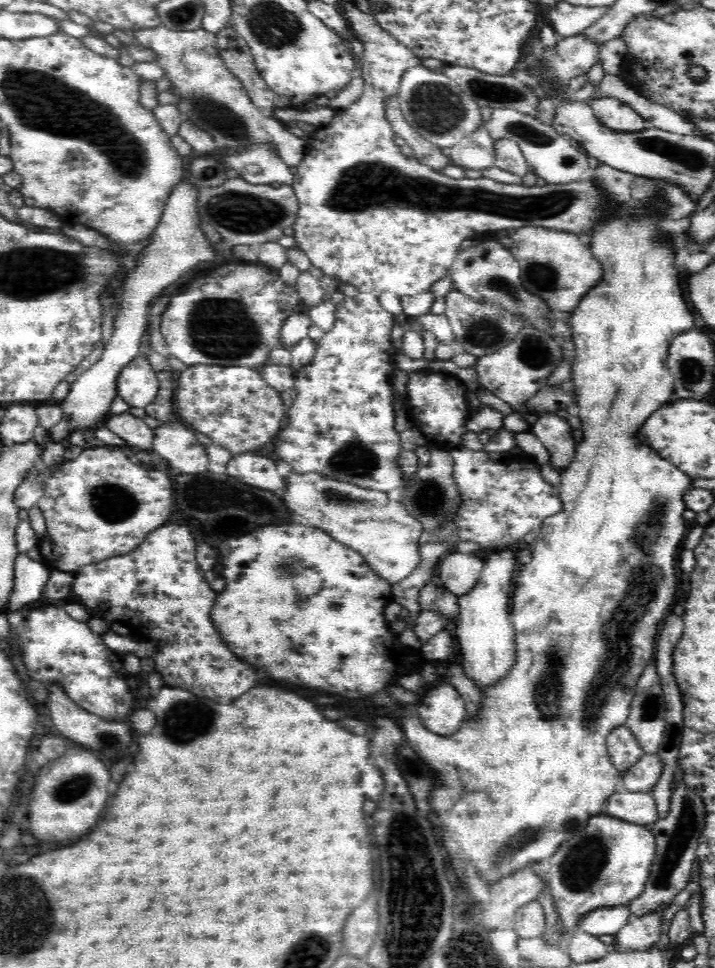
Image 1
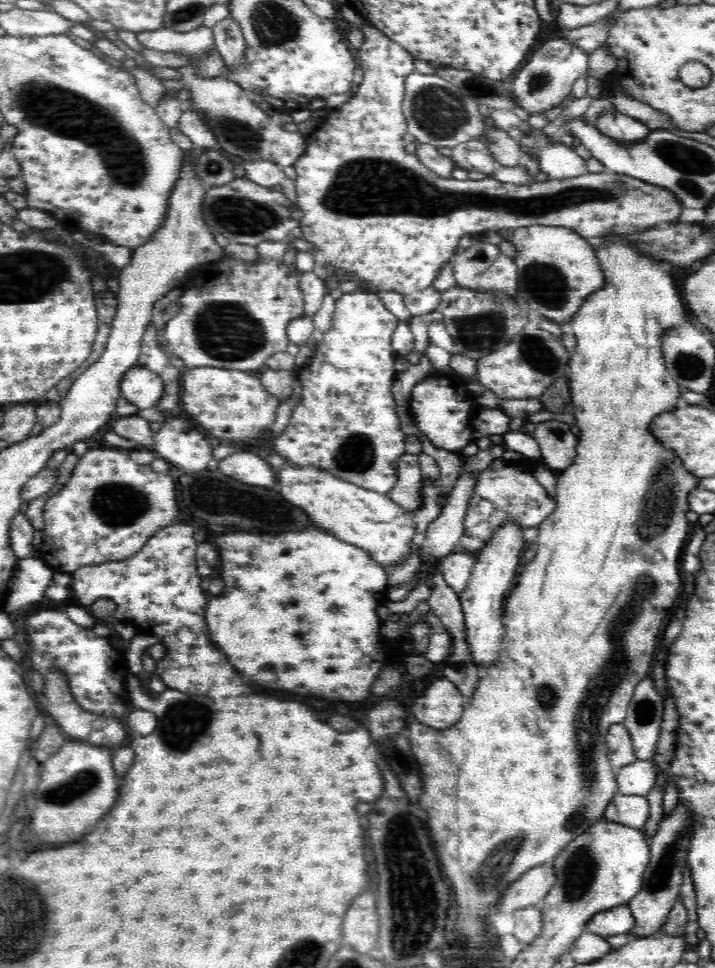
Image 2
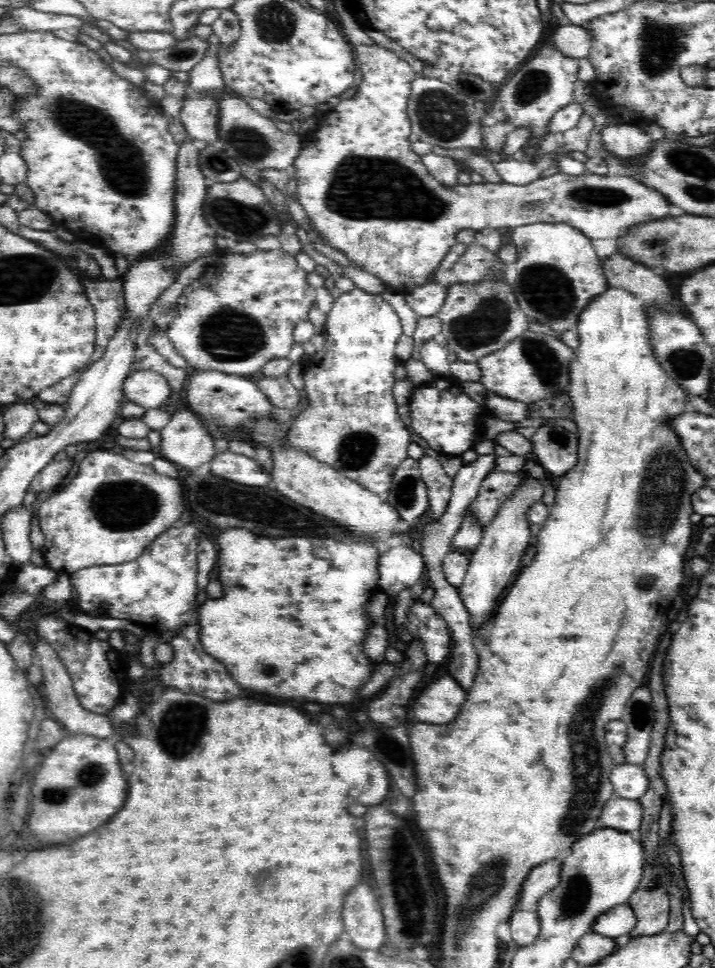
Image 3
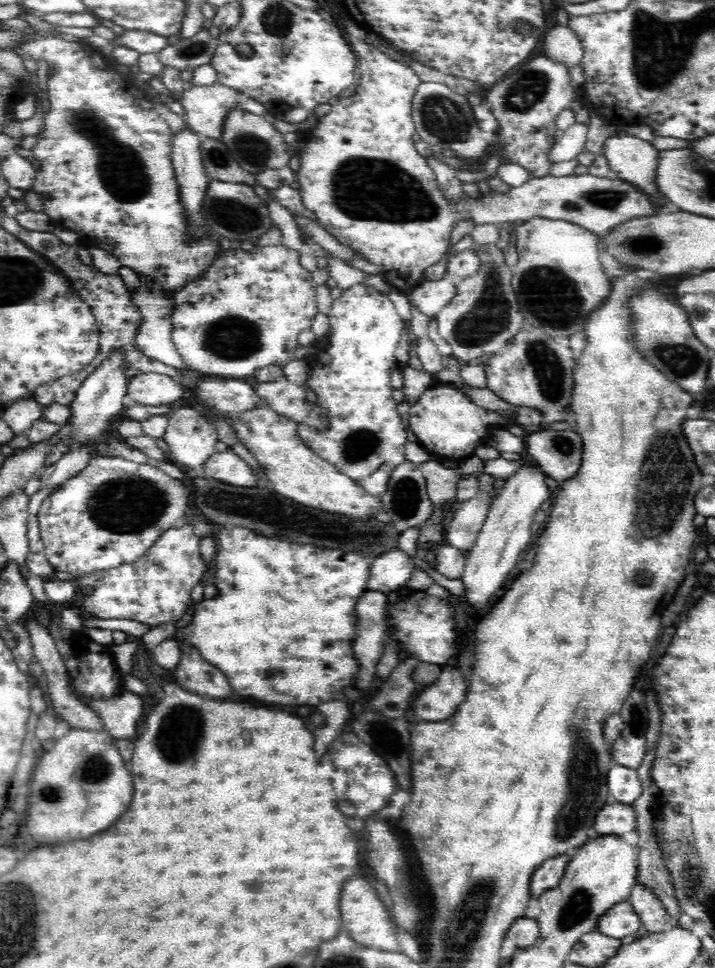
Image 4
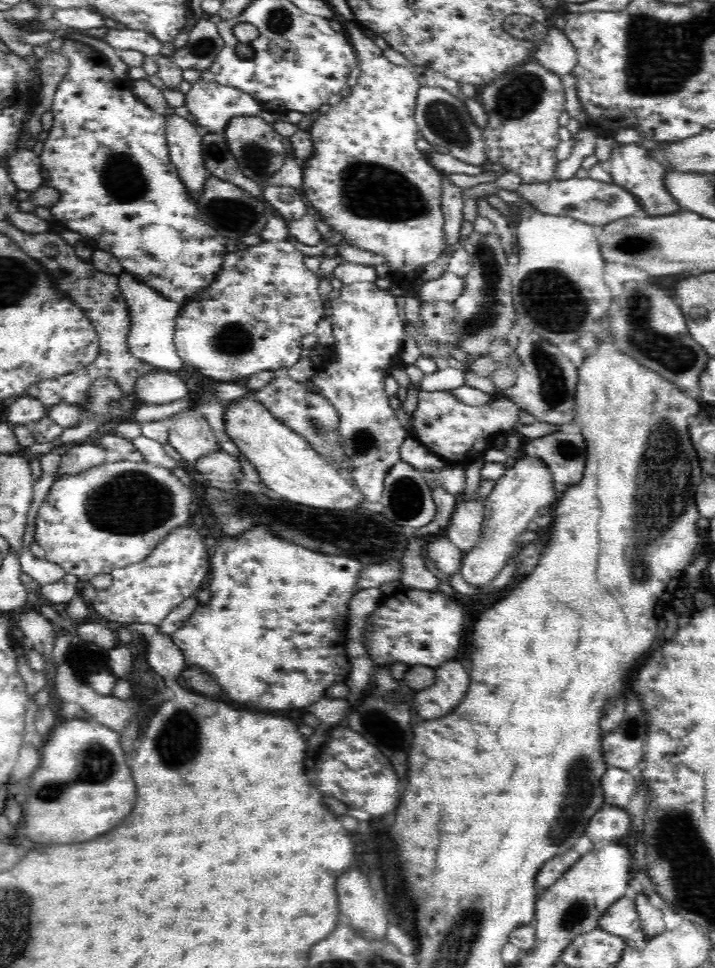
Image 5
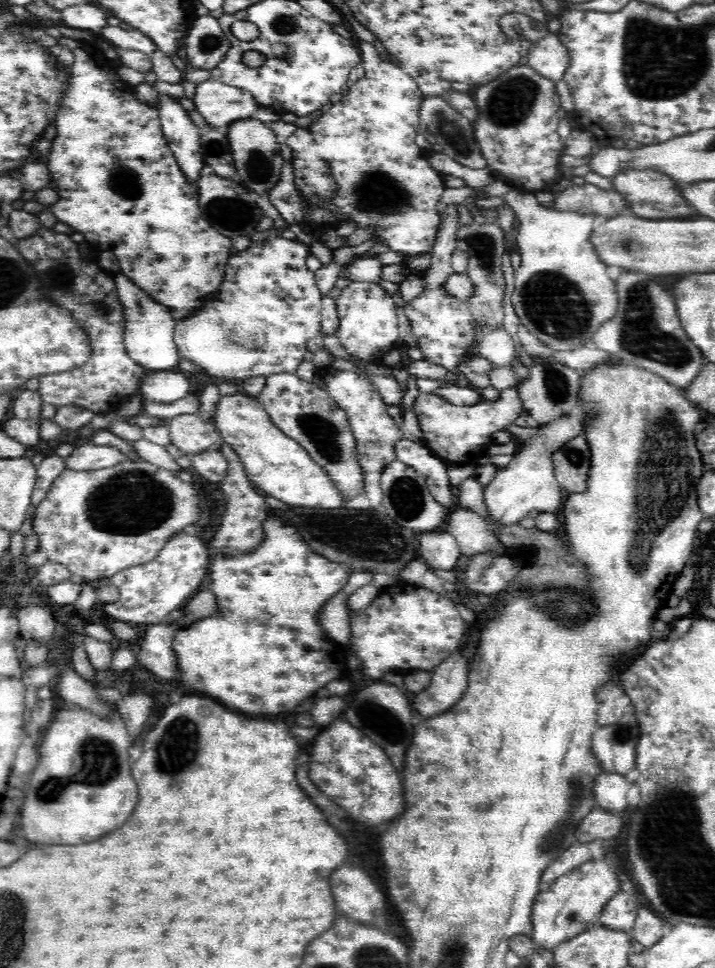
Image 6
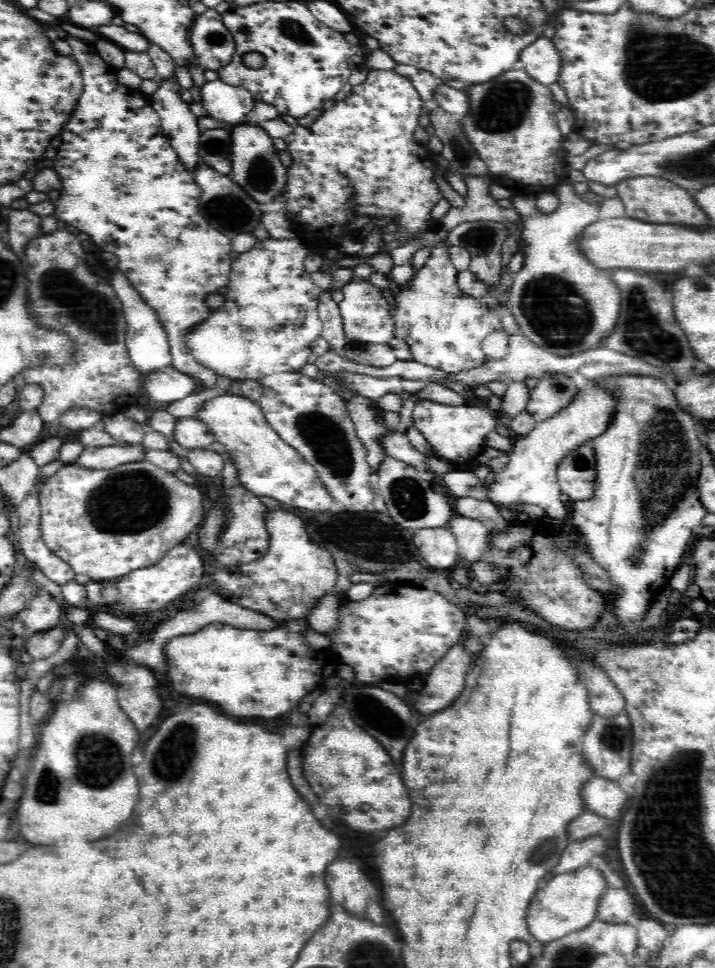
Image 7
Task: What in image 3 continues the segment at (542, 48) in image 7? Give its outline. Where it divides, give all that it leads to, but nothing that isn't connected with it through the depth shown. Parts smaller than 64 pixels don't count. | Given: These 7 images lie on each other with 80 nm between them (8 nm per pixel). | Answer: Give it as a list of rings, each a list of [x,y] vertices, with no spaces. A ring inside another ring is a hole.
[[[568,24],[558,26],[552,34],[551,43],[562,55],[580,59],[586,58],[586,54],[590,52],[591,38],[582,26]]]

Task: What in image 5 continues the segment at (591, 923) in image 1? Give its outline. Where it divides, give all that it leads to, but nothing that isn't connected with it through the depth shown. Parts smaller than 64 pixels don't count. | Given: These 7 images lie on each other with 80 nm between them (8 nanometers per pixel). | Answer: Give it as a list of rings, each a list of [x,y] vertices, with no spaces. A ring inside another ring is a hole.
[[[628,889],[622,898],[616,899],[599,918],[599,927],[614,936],[637,938],[640,922],[635,907],[636,895],[636,892]]]

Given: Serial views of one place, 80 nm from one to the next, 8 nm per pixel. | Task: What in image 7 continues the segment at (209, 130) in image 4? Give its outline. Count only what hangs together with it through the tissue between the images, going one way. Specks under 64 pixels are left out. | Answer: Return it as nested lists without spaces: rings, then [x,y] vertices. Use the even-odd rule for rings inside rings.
[[[220,79],[206,81],[200,88],[202,107],[209,118],[232,126],[243,123],[255,108],[254,97],[241,86],[231,85]]]

